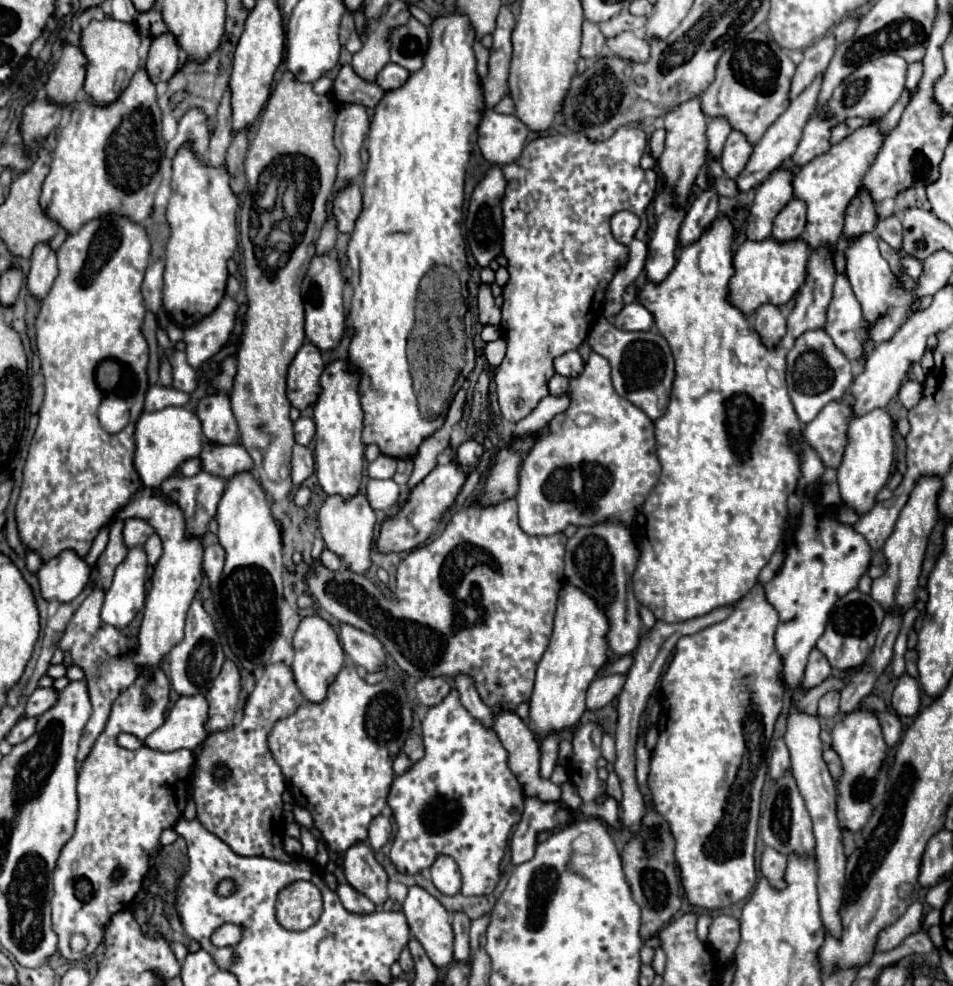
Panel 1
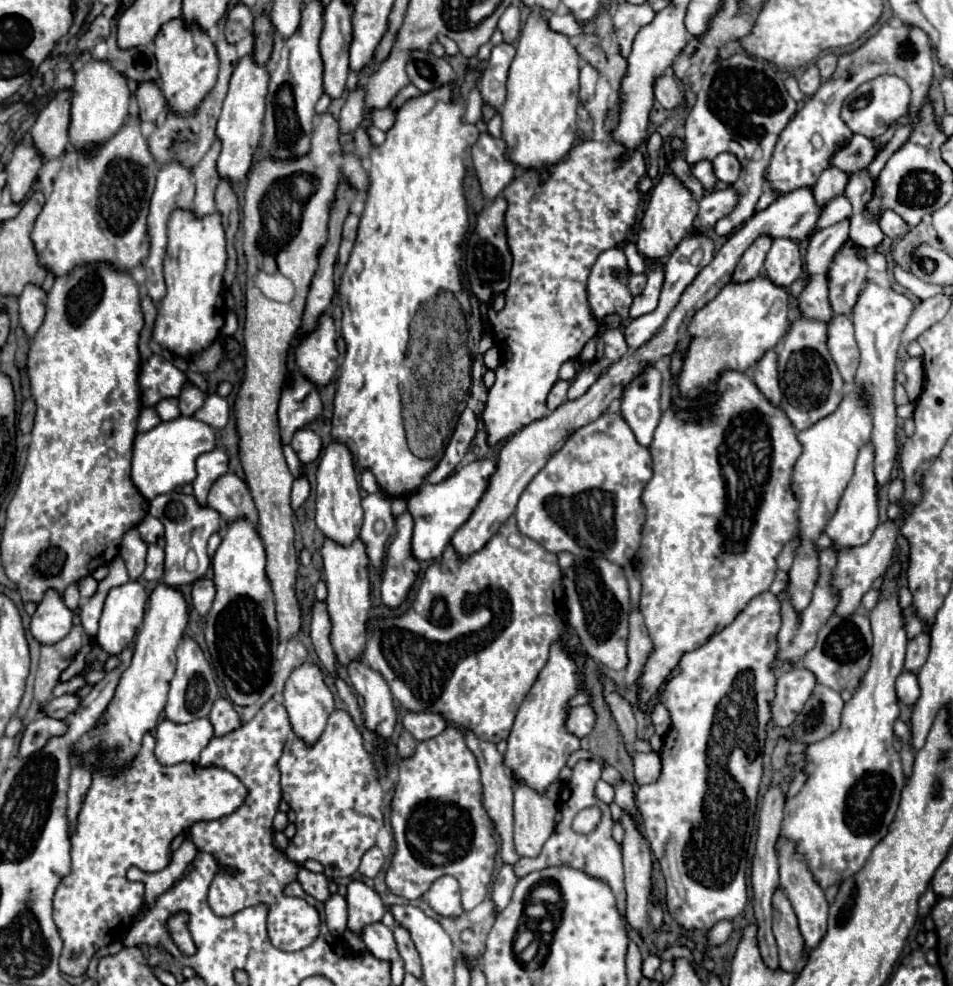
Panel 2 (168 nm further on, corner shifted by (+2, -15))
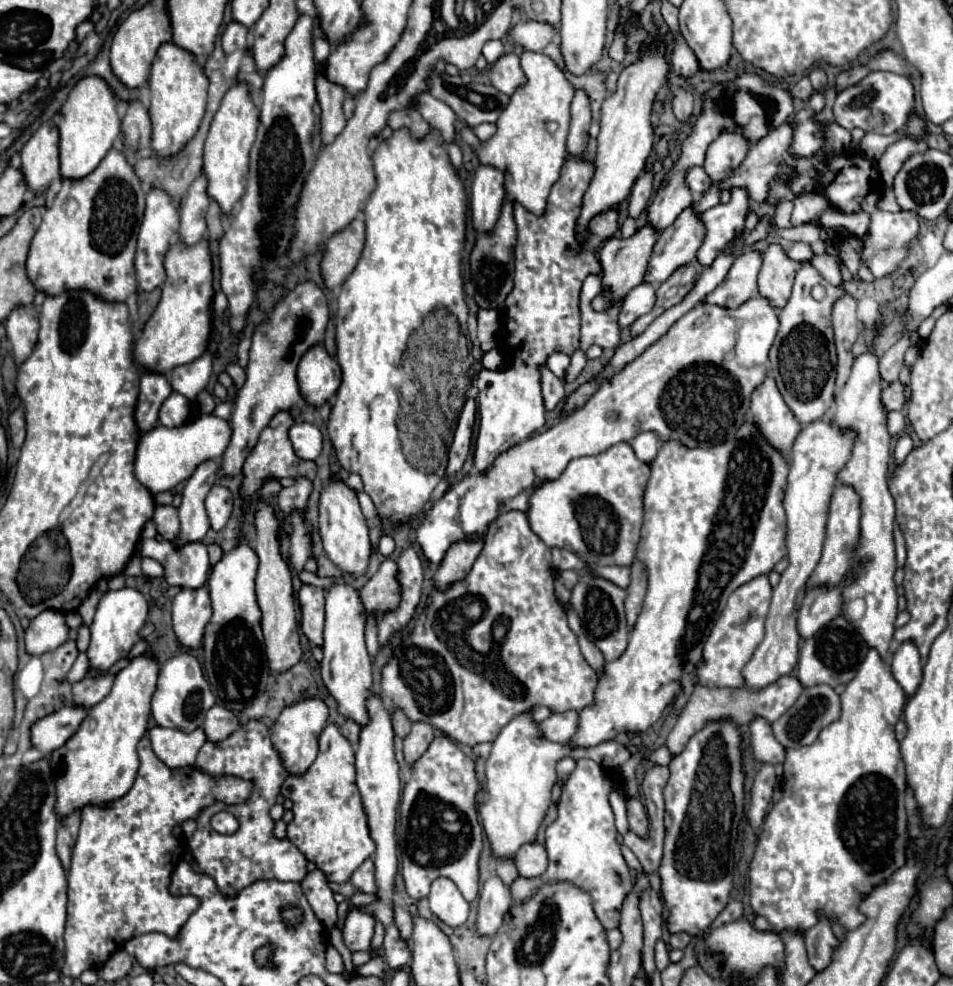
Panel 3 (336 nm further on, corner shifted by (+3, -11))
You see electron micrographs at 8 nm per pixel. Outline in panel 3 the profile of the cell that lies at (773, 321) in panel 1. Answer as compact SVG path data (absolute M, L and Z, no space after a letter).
M767 375L767 379L753 391L751 413L755 425L759 427L759 431L763 431L767 443L787 455L797 433L801 431L801 425L791 415L789 407L783 403L777 383L771 375Z

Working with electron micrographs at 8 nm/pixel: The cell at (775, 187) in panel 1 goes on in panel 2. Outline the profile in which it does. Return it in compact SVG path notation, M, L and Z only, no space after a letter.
M760 237L746 249L732 275L732 283L746 283L762 275L762 263L770 249L770 243L772 243L770 237Z

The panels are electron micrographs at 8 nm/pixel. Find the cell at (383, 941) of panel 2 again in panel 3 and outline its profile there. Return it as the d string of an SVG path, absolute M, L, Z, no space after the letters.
M389 925L385 929L385 939L383 939L383 961L391 969L401 969L403 965L409 963L409 957L411 953L407 943L403 943L403 939L399 937L397 927Z

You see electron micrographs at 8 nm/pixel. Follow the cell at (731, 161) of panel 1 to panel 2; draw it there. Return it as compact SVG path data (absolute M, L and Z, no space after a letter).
M720 153L712 161L712 167L714 167L714 175L728 185L732 185L740 175L740 163L732 153Z

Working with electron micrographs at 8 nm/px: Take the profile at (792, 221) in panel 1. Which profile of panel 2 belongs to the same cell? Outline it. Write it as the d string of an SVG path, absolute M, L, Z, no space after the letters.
M774 239L764 261L764 273L778 287L788 289L802 275L802 257L792 239Z

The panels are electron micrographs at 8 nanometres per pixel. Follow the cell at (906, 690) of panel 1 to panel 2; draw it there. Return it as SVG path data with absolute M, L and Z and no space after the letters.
M902 671L896 679L896 693L898 699L906 705L914 705L916 699L920 697L920 687L918 687L918 677L912 671Z

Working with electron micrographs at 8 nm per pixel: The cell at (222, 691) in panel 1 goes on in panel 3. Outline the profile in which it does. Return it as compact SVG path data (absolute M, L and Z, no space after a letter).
M213 705L207 711L203 731L209 741L225 739L227 735L231 735L231 731L235 731L235 727L239 727L239 719L229 709L225 709L221 705Z

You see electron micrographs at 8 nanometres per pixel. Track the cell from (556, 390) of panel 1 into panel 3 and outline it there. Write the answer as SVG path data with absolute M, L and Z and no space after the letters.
M547 367L541 371L541 387L543 387L543 401L545 409L555 409L565 399L565 387L559 377L555 377Z

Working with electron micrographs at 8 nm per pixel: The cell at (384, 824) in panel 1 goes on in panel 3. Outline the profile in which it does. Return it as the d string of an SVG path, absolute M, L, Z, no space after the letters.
M365 859L359 869L351 875L351 883L355 887L359 887L363 893L375 893L377 891L377 883L375 883L375 863L373 859Z

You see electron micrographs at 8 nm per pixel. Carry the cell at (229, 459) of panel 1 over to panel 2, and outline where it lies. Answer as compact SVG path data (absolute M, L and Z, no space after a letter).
M234 473L222 475L208 493L208 507L220 513L226 521L248 519L252 525L258 523L258 511L250 497L246 483Z

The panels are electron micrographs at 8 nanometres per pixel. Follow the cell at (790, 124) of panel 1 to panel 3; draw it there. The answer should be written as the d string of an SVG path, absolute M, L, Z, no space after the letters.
M695 205L685 207L675 223L659 235L653 247L653 257L649 261L645 281L663 283L675 271L675 267L691 263L703 243L703 237L705 223L701 215L695 211Z

